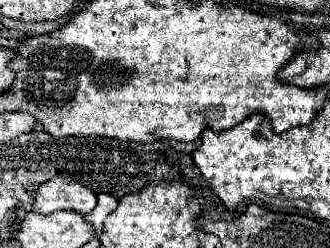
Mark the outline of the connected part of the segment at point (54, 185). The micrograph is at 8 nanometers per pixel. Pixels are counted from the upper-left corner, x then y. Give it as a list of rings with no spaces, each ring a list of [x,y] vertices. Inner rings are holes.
[[[53,178],[39,186],[33,210],[39,214],[53,214],[57,210],[73,210],[87,216],[97,206],[97,196],[79,180]]]

